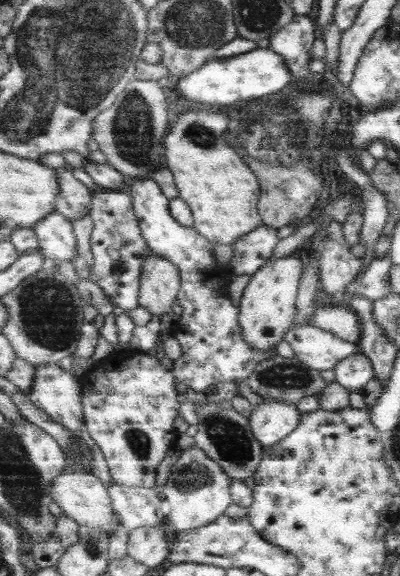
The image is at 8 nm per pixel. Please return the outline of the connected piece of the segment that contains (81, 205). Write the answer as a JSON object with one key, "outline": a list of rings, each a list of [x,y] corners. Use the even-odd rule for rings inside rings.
{"outline":[[[66,168],[58,170],[61,175],[61,184],[63,184],[63,194],[60,194],[56,207],[60,213],[74,223],[74,220],[80,220],[88,212],[92,212],[94,192],[84,182],[80,182],[70,170]]]}

